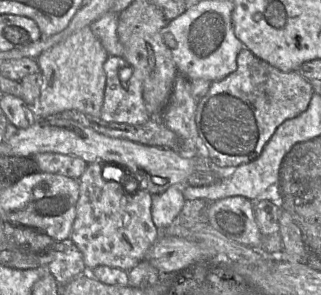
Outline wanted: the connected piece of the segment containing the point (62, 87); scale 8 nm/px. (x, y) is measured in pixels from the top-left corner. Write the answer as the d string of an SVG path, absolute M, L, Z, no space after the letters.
M90 26L75 32L63 42L43 52L36 60L43 75L43 87L36 104L36 120L60 113L77 110L100 117L106 85L104 62L109 54L103 48Z

